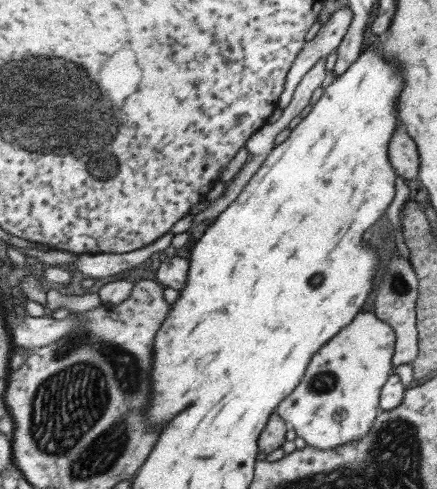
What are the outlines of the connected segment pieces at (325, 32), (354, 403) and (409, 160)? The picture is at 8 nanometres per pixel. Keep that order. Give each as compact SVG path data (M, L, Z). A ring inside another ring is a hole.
M347 4L343 5L333 11L330 18L322 26L317 27L313 36L308 38L303 50L297 55L289 75L287 75L285 91L283 91L283 96L278 104L281 111L291 104L293 94L295 94L297 86L301 84L301 80L307 74L309 68L317 60L325 59L329 52L333 52L339 46L345 31L349 27L352 16L349 6Z
M370 311L355 324L347 324L331 344L315 356L311 372L278 407L278 412L292 426L299 438L317 450L333 450L353 440L361 440L370 431L377 412L381 387L391 374L394 332Z
M400 125L395 126L389 142L387 142L387 158L396 176L411 180L417 176L419 157L413 139Z

